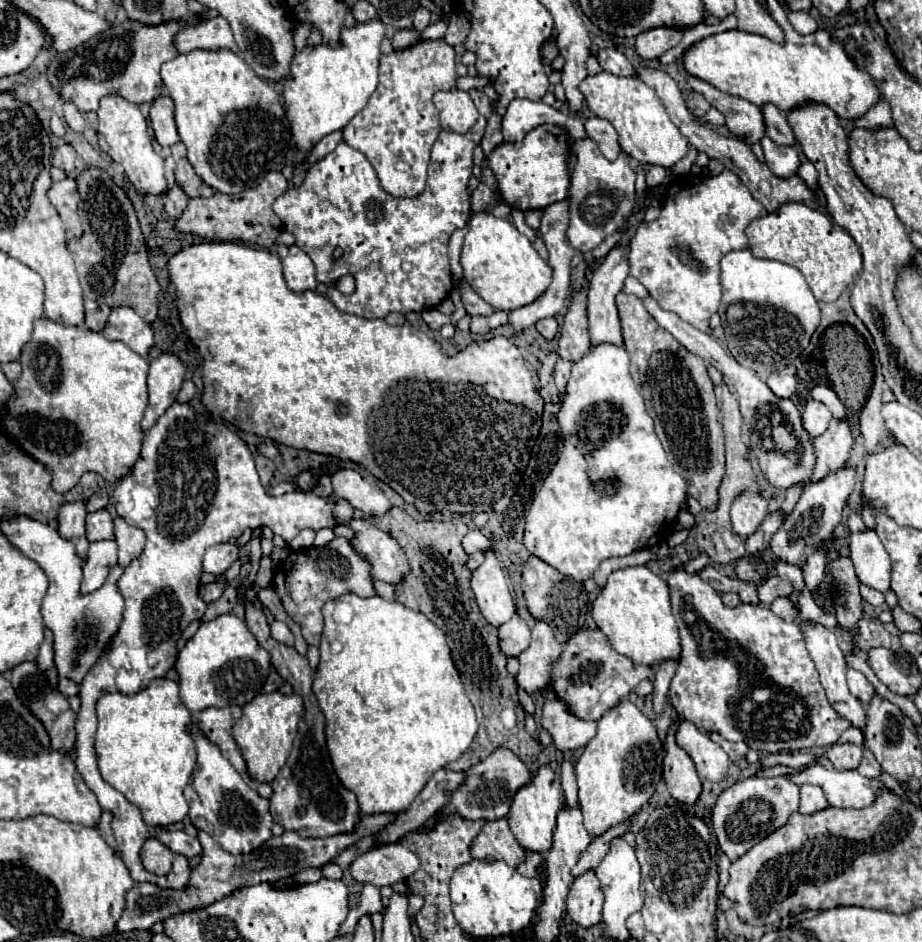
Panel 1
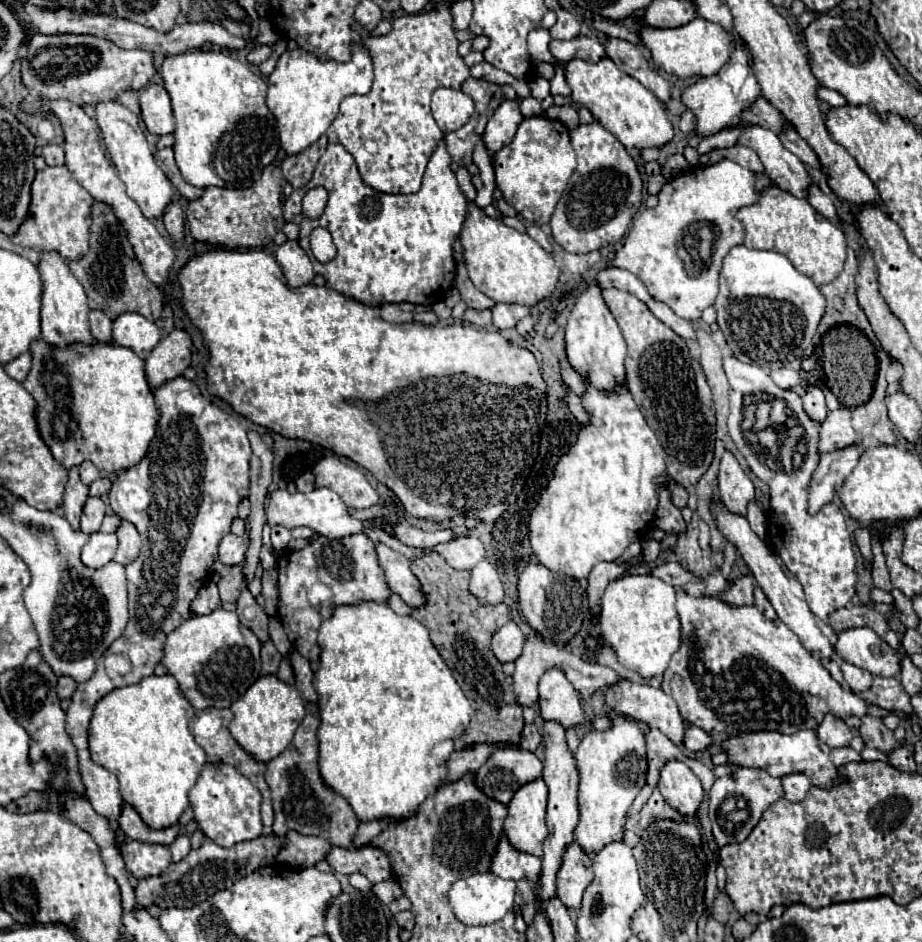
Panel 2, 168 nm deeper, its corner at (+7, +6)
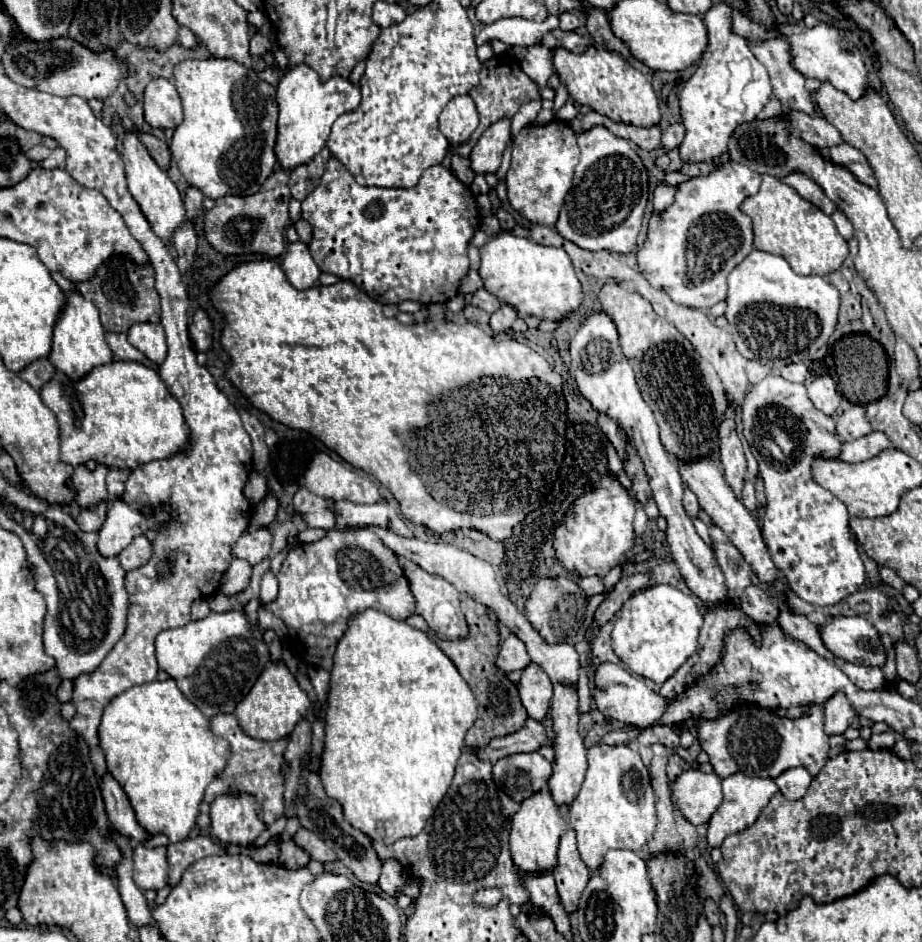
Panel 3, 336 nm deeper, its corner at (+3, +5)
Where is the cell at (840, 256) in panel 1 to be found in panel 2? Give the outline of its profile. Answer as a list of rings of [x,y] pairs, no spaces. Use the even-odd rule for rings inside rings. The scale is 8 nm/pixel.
[[[775,185],[759,193],[757,203],[739,209],[737,219],[745,227],[745,247],[767,249],[785,255],[799,273],[811,277],[815,285],[831,283],[841,271],[847,257],[845,235],[829,219],[817,213],[807,199],[799,199]]]

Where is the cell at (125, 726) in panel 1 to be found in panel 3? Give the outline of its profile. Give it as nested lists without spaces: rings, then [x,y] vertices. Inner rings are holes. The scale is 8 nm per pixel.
[[[171,678],[165,682],[155,680],[149,684],[133,686],[115,696],[105,708],[99,726],[99,738],[107,758],[107,770],[125,790],[141,828],[149,834],[165,834],[171,842],[187,838],[195,828],[205,788],[225,770],[231,756],[229,742],[225,738],[217,738],[209,730],[209,720],[181,694]]]

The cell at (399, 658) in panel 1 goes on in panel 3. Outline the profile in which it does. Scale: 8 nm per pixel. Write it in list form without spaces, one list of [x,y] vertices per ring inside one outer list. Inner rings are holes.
[[[365,610],[349,620],[349,628],[335,650],[331,694],[327,698],[325,750],[319,770],[321,782],[327,794],[343,806],[347,822],[371,840],[393,844],[405,836],[413,838],[447,794],[463,738],[475,718],[477,704],[469,684],[425,632],[379,610]]]

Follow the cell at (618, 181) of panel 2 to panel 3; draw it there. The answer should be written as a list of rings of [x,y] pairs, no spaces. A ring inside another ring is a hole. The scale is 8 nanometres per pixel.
[[[595,126],[577,136],[581,160],[575,168],[573,186],[555,224],[559,234],[585,250],[611,250],[627,254],[637,244],[649,186],[647,170],[625,138],[615,136],[605,126]]]

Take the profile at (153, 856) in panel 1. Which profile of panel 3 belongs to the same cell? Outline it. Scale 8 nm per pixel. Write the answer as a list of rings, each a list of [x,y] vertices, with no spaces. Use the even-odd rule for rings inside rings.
[[[137,844],[133,850],[133,882],[141,890],[161,890],[167,884],[167,856],[165,848],[145,848]]]

